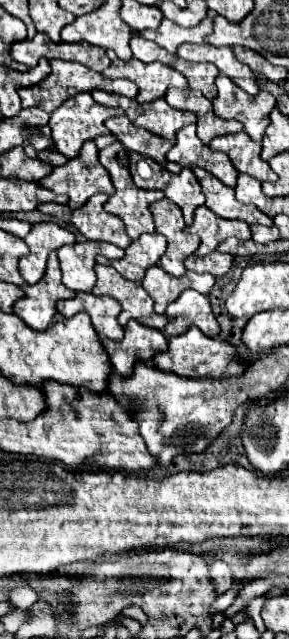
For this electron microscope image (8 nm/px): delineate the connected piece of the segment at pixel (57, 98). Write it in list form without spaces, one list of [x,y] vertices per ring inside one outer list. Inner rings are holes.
[[[51,60],[51,74],[41,80],[39,84],[35,86],[27,86],[27,88],[21,88],[19,90],[19,96],[21,96],[21,102],[23,102],[23,108],[31,108],[31,106],[37,106],[45,112],[53,112],[57,110],[67,98],[79,94],[79,92],[93,92],[93,90],[105,90],[105,92],[115,92],[115,94],[121,94],[121,96],[127,96],[127,98],[135,98],[135,94],[139,92],[135,84],[131,84],[129,80],[109,80],[105,78],[103,74],[99,72],[93,72],[89,70],[87,66],[83,64],[77,64],[77,62],[65,62],[65,60]]]

